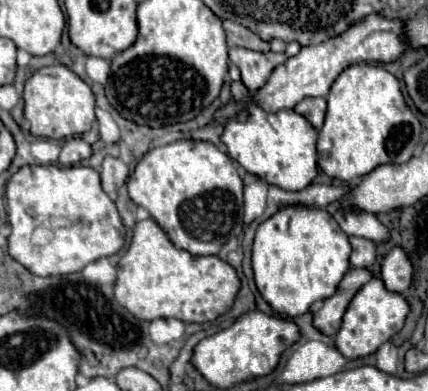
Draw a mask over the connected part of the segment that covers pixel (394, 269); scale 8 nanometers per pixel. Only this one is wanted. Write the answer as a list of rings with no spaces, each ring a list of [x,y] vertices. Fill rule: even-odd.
[[[400,246],[388,250],[380,264],[380,280],[390,292],[404,294],[412,282],[412,266]]]

